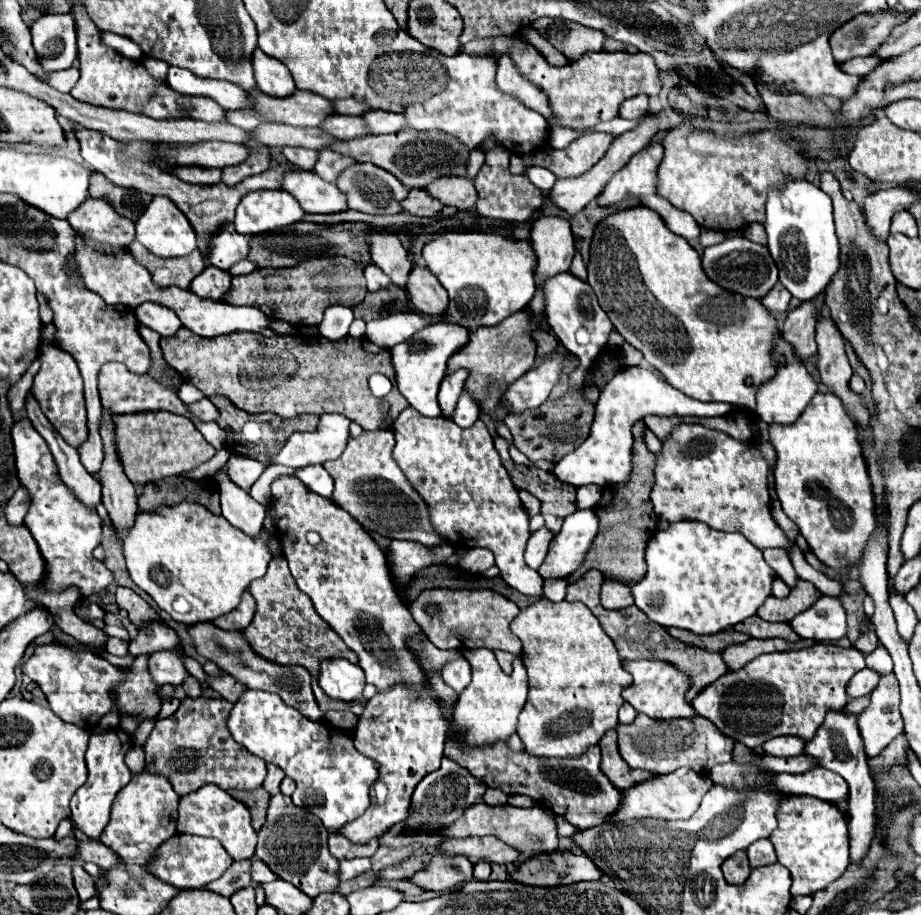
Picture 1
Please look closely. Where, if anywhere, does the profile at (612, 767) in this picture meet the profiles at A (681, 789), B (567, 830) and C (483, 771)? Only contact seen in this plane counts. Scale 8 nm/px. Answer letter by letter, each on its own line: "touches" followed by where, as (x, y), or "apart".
A: touches (640, 782)
B: apart
C: touches (604, 772)

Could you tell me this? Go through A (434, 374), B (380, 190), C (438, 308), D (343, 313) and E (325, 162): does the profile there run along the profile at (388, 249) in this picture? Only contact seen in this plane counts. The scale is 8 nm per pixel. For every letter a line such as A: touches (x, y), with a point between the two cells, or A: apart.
A: apart
B: apart
C: touches (409, 276)
D: apart
E: apart

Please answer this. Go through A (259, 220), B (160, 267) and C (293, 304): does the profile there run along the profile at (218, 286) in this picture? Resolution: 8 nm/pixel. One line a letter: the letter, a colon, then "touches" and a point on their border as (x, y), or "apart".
A: apart
B: touches (197, 276)
C: touches (230, 288)

